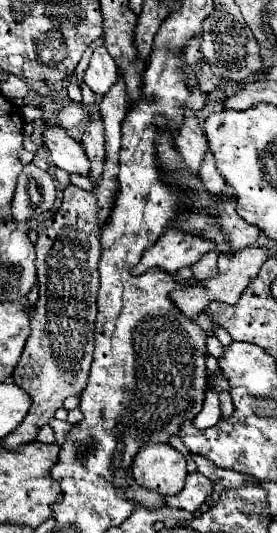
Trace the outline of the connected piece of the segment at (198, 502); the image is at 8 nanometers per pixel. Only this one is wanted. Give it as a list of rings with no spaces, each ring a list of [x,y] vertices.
[[[198,471],[190,473],[186,477],[184,491],[180,491],[180,495],[176,495],[172,499],[166,499],[166,503],[170,507],[178,507],[178,509],[186,509],[190,513],[196,513],[212,495],[212,491],[214,491],[212,485],[214,483],[210,479],[206,479],[204,475],[200,475]]]

